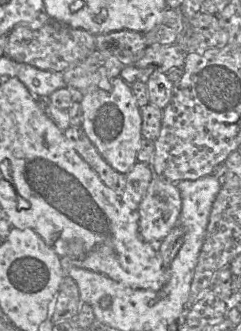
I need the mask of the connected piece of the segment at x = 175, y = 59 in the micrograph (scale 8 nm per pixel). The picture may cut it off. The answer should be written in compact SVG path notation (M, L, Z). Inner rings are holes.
M152 44L146 46L143 56L135 63L139 68L153 68L162 73L184 67L186 54L176 45Z

